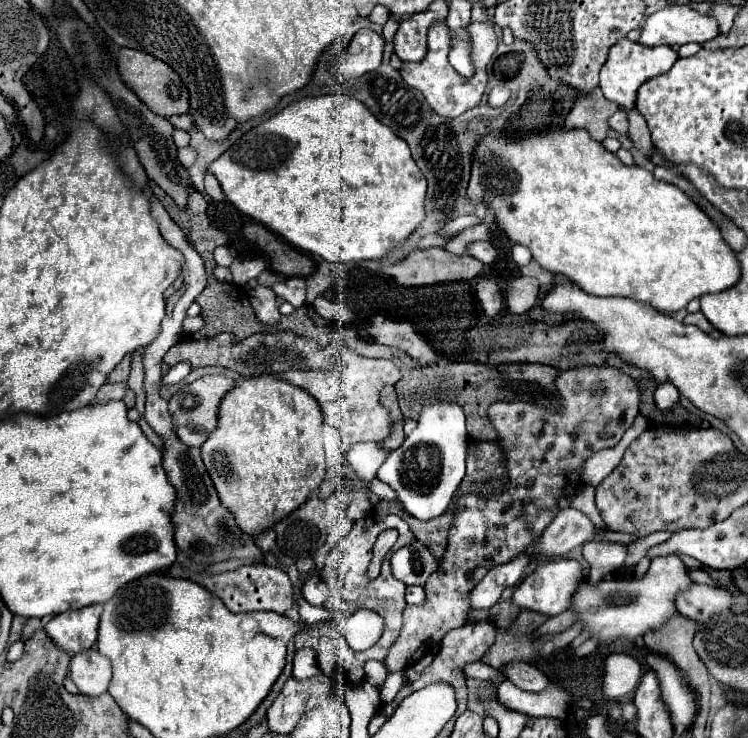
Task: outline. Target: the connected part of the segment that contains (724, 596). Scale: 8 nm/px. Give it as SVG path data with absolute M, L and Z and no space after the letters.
M691 583L675 597L675 609L685 617L695 619L699 625L707 623L715 613L729 611L729 605L731 605L731 595L725 589L701 583Z

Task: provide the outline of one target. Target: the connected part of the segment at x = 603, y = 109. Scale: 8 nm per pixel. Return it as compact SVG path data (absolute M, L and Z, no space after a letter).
M595 89L589 97L575 101L575 107L565 117L565 129L587 129L595 141L603 141L609 131L607 119L617 109L615 103L603 97L601 89Z

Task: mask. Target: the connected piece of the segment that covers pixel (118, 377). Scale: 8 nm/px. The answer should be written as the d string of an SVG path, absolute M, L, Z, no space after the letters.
M127 355L107 377L109 383L127 383L129 377L129 369L131 369L131 355Z

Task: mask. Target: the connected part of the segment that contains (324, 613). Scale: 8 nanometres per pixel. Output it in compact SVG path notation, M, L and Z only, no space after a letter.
M299 599L298 605L301 620L309 626L312 626L319 621L328 620L335 614L334 612L329 611L322 606L312 606L311 604L307 603L305 599Z

